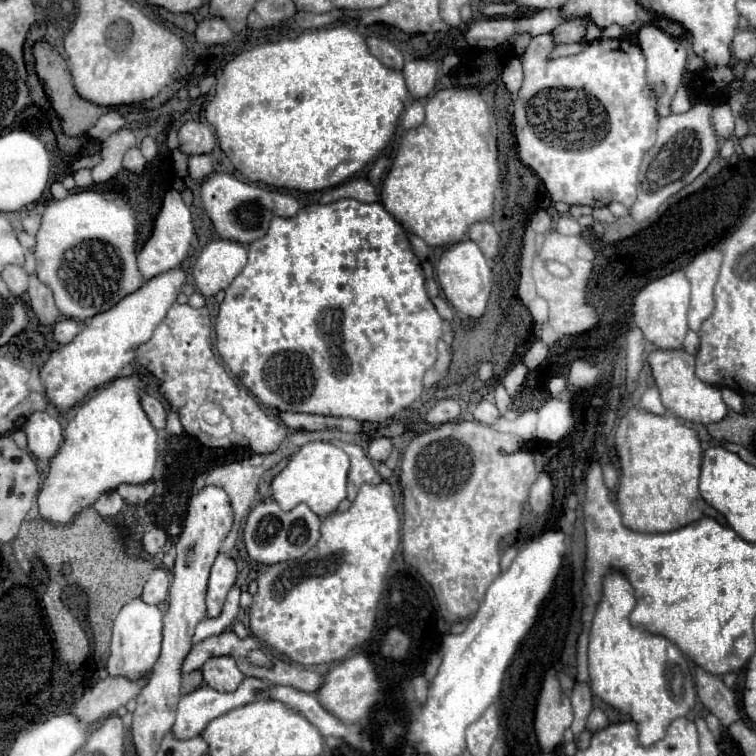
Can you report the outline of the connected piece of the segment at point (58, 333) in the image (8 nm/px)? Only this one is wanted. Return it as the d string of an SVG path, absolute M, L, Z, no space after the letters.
M61 319L55 323L55 329L53 329L55 339L63 345L71 343L79 331L81 331L81 323L75 319Z

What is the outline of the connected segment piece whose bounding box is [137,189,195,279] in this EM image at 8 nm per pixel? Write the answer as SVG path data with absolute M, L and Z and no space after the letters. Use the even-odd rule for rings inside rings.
M169 191L163 199L163 207L155 219L155 227L153 227L153 235L149 237L149 241L145 243L145 247L141 249L141 253L137 255L137 263L139 263L139 271L145 279L151 279L159 273L165 273L169 269L175 269L183 263L189 247L191 247L191 239L195 237L195 229L193 229L193 215L191 209L185 205L183 197L179 191Z

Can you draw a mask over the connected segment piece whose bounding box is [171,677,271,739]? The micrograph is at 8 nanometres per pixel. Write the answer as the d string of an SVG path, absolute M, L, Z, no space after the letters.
M247 677L235 693L219 693L207 685L195 689L189 695L183 695L177 705L177 719L171 731L175 731L175 739L193 739L201 735L205 725L233 707L241 707L251 703L255 689L269 689L271 683L255 677Z

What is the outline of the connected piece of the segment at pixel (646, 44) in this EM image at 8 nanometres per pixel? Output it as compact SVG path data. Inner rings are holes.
M643 25L637 39L639 39L639 47L647 61L647 85L651 89L651 97L655 99L655 113L659 119L663 119L671 113L671 109L669 109L671 99L681 85L681 79L685 73L685 63L687 63L687 51L677 39L673 39L671 35L667 35L665 31L661 31L655 25Z

